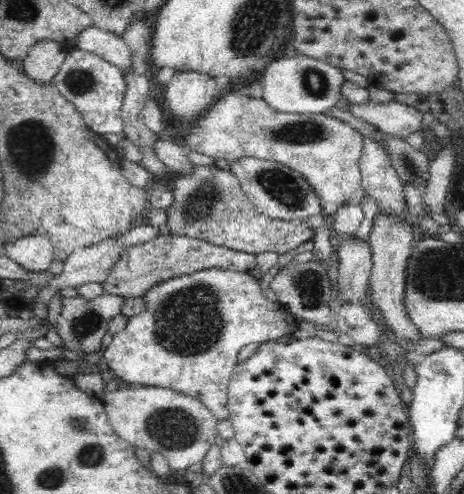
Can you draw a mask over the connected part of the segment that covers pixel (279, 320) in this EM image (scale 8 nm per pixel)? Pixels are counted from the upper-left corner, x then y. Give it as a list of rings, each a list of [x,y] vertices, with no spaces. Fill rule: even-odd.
[[[212,268],[204,271],[191,272],[190,274],[184,274],[184,276],[170,278],[170,280],[165,280],[164,282],[150,286],[150,288],[148,288],[148,290],[146,290],[146,292],[140,297],[144,302],[144,309],[140,313],[126,318],[126,326],[119,331],[117,335],[112,337],[107,350],[103,354],[103,363],[109,365],[114,376],[118,376],[123,382],[128,382],[132,386],[144,385],[162,387],[191,396],[198,395],[200,389],[203,389],[203,392],[205,393],[204,403],[217,420],[228,418],[228,387],[230,377],[233,374],[233,368],[236,366],[236,356],[238,356],[238,352],[240,352],[244,346],[248,346],[248,344],[277,340],[286,335],[292,337],[298,324],[298,320],[294,318],[292,313],[288,312],[288,309],[282,303],[279,303],[278,301],[268,301],[260,286],[260,278],[255,278],[250,272],[238,272],[234,271],[234,269]]]

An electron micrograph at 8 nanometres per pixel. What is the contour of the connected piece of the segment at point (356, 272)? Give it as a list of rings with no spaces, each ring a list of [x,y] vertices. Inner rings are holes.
[[[354,234],[342,236],[338,257],[340,300],[358,301],[366,294],[373,268],[373,254],[368,240]]]

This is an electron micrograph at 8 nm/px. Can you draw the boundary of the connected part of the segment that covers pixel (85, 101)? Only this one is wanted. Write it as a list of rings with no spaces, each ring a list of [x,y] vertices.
[[[70,49],[66,60],[63,60],[56,76],[52,78],[53,85],[72,102],[84,118],[86,125],[96,134],[112,140],[116,151],[118,151],[119,160],[126,159],[125,130],[121,120],[121,111],[126,92],[126,81],[124,70],[118,66],[106,62],[97,55],[90,52]]]

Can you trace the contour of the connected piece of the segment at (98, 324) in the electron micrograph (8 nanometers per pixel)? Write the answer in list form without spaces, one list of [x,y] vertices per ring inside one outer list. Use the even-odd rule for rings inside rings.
[[[103,294],[89,302],[81,297],[63,298],[60,304],[60,316],[56,321],[56,332],[70,350],[84,356],[84,354],[100,349],[100,343],[106,334],[108,322],[120,314],[124,298]]]

